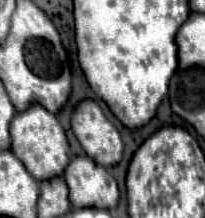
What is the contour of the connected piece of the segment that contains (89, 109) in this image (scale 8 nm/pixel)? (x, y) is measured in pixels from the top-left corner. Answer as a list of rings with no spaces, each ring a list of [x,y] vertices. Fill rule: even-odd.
[[[81,100],[71,116],[71,128],[89,158],[101,166],[113,166],[123,156],[123,140],[93,100]]]

